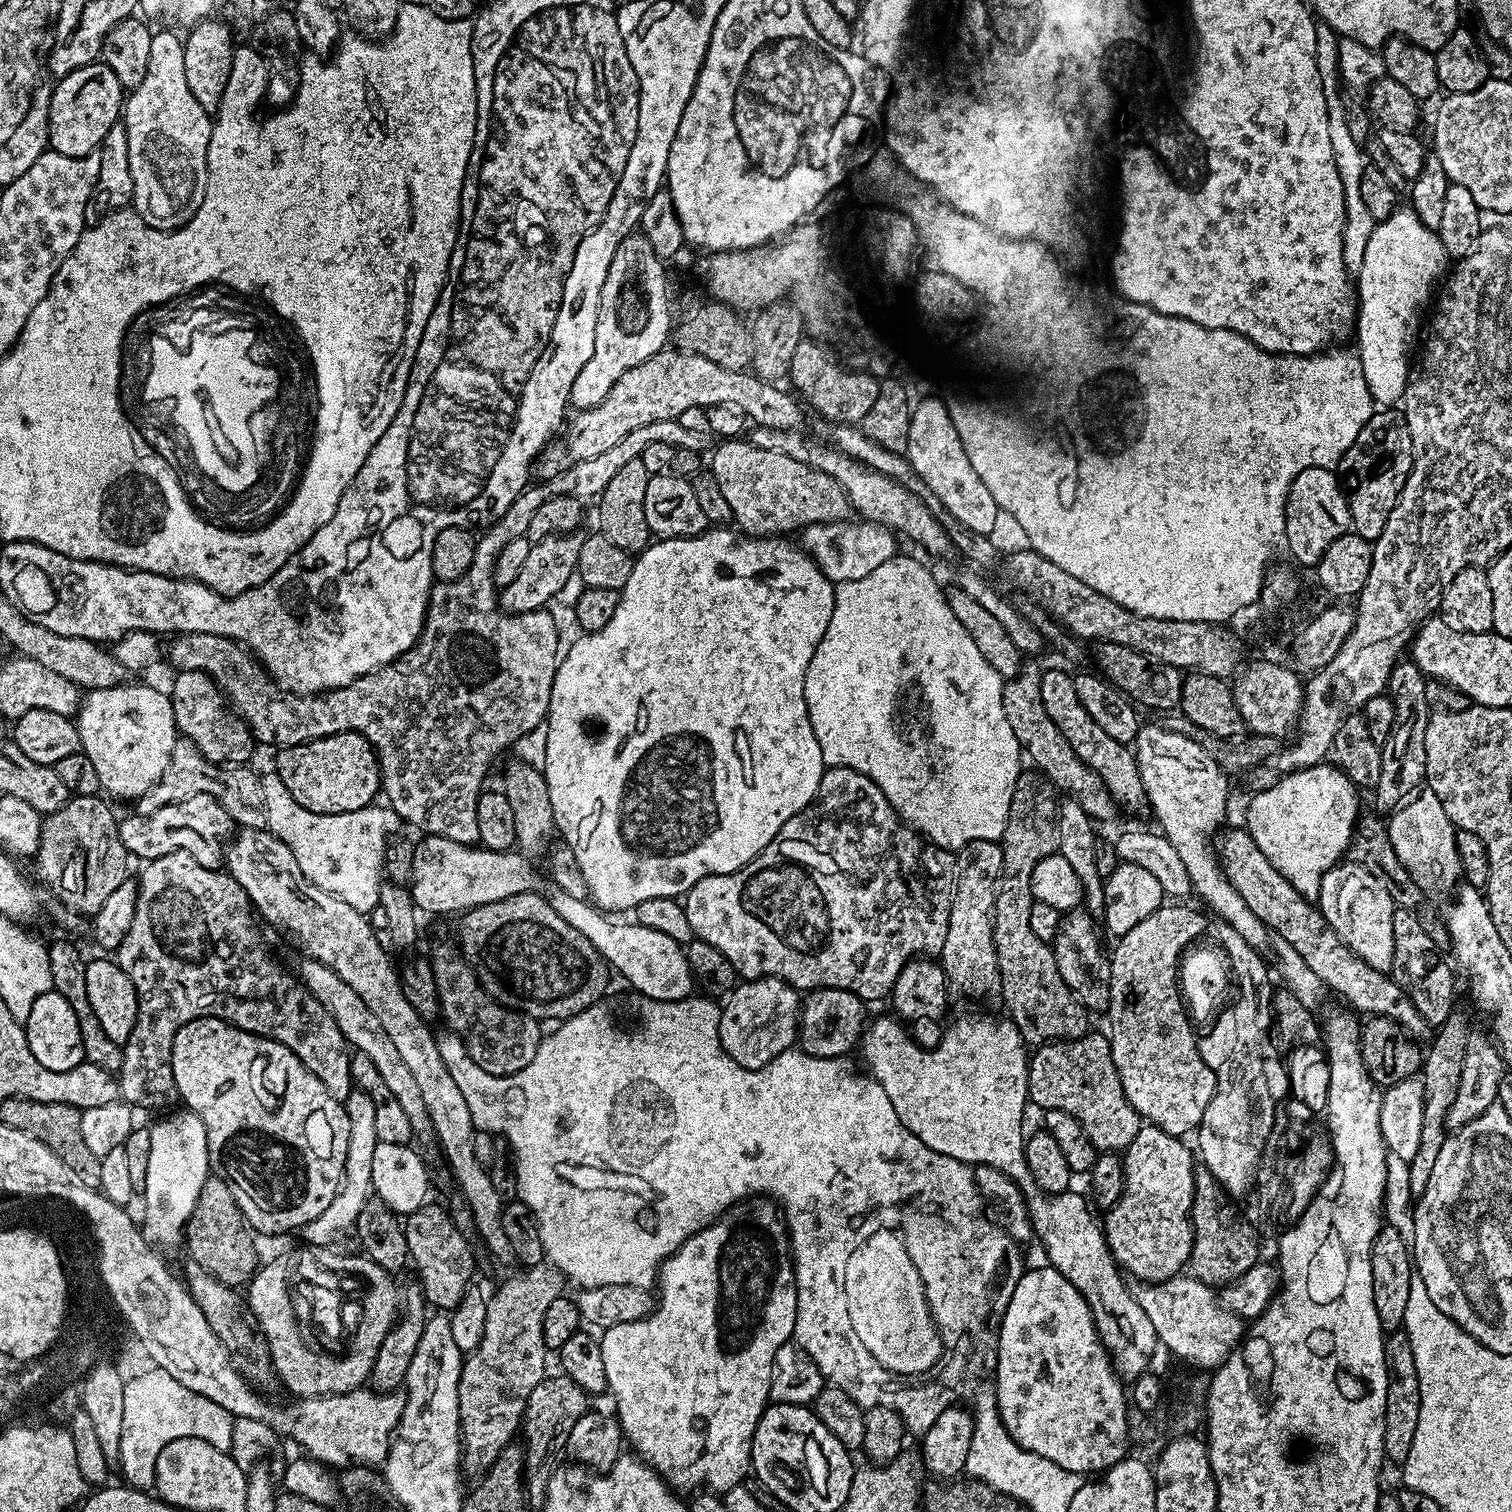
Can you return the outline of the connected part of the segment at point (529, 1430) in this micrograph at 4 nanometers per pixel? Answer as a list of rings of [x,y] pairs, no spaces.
[[[563,1374],[549,1375],[534,1390],[530,1391],[529,1401],[526,1402],[523,1421],[522,1421],[522,1447],[524,1449],[524,1491],[526,1493],[526,1504],[529,1509],[543,1509],[546,1490],[548,1489],[548,1480],[553,1474],[554,1465],[557,1463],[556,1455],[562,1452],[570,1438],[570,1430],[574,1430],[574,1422],[582,1418],[590,1411],[589,1393],[583,1392],[569,1376]]]

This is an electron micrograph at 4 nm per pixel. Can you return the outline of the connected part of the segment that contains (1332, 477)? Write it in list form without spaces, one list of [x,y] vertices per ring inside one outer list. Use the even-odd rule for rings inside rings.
[[[1330,468],[1302,470],[1302,474],[1294,478],[1286,498],[1284,544],[1292,551],[1293,558],[1300,564],[1316,565],[1330,542],[1345,536],[1351,527],[1350,506],[1339,475]]]

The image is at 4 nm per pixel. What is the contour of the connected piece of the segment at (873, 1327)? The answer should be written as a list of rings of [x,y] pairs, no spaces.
[[[895,1231],[875,1232],[866,1242],[862,1242],[862,1246],[852,1250],[844,1275],[844,1308],[848,1311],[850,1326],[854,1326],[854,1334],[858,1334],[862,1346],[870,1350],[881,1368],[895,1372],[901,1378],[915,1378],[919,1372],[928,1372],[939,1362],[942,1353],[940,1331],[932,1321],[932,1311],[928,1309],[926,1285],[903,1239]]]

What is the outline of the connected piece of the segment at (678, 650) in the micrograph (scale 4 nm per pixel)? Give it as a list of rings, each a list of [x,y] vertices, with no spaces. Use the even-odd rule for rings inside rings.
[[[716,526],[703,532],[700,536],[687,536],[677,540],[657,539],[655,542],[649,543],[648,547],[635,557],[630,570],[630,578],[620,592],[618,610],[614,610],[614,618],[610,618],[610,622],[606,626],[602,626],[602,630],[577,635],[577,640],[569,648],[567,645],[562,659],[557,663],[554,686],[550,690],[550,706],[546,721],[548,729],[546,758],[542,771],[546,778],[546,786],[550,790],[550,806],[554,810],[554,822],[559,835],[562,837],[563,843],[567,844],[570,850],[574,850],[574,858],[578,858],[578,866],[582,872],[582,878],[586,880],[591,903],[601,912],[605,914],[631,913],[642,902],[646,902],[646,898],[666,898],[667,896],[680,898],[704,876],[721,876],[737,872],[776,838],[782,830],[782,826],[786,826],[786,822],[790,822],[790,818],[794,818],[815,798],[818,786],[824,777],[826,765],[822,758],[822,746],[818,746],[818,738],[814,738],[814,726],[810,726],[810,718],[806,710],[806,698],[804,697],[806,666],[810,666],[810,658],[814,658],[814,650],[818,650],[818,646],[822,642],[822,634],[826,634],[826,626],[830,626],[830,614],[834,614],[837,585],[828,581],[818,565],[809,558],[807,552],[801,550],[797,545],[796,549],[790,541],[791,539],[788,538],[745,538],[733,531],[731,527]],[[588,724],[600,724],[600,732],[591,732],[588,729]]]

